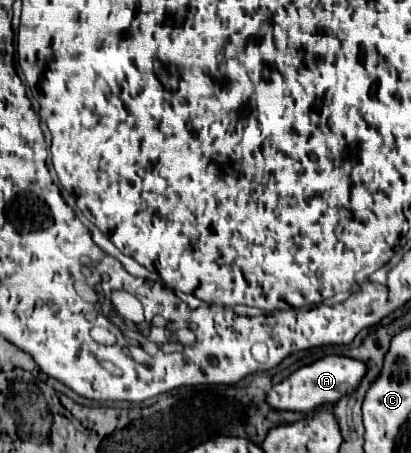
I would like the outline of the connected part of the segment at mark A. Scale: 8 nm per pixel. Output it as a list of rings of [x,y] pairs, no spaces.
[[[327,355],[311,365],[297,369],[295,373],[285,377],[279,385],[271,387],[265,395],[265,401],[269,401],[269,405],[273,405],[275,409],[307,413],[321,403],[337,403],[341,397],[349,395],[359,385],[365,371],[367,371],[365,363],[361,363],[357,359],[349,359],[349,357],[341,357],[341,355]]]

